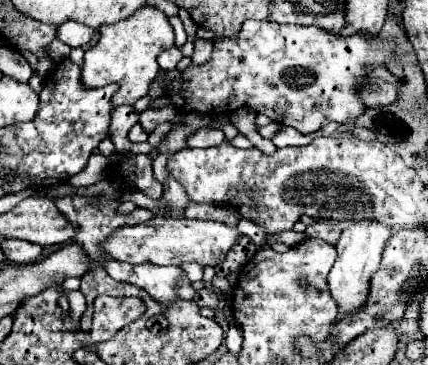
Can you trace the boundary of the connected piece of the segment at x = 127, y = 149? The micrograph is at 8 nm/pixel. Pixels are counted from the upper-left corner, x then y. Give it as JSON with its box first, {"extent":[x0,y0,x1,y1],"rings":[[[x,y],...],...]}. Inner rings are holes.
{"extent":[110,105,150,154],"rings":[[[122,105],[122,107],[114,107],[112,111],[112,127],[110,127],[110,139],[116,147],[116,151],[122,154],[149,154],[150,145],[144,143],[130,143],[128,141],[128,131],[132,125],[138,123],[138,113],[134,113],[134,109],[130,105]]]}

